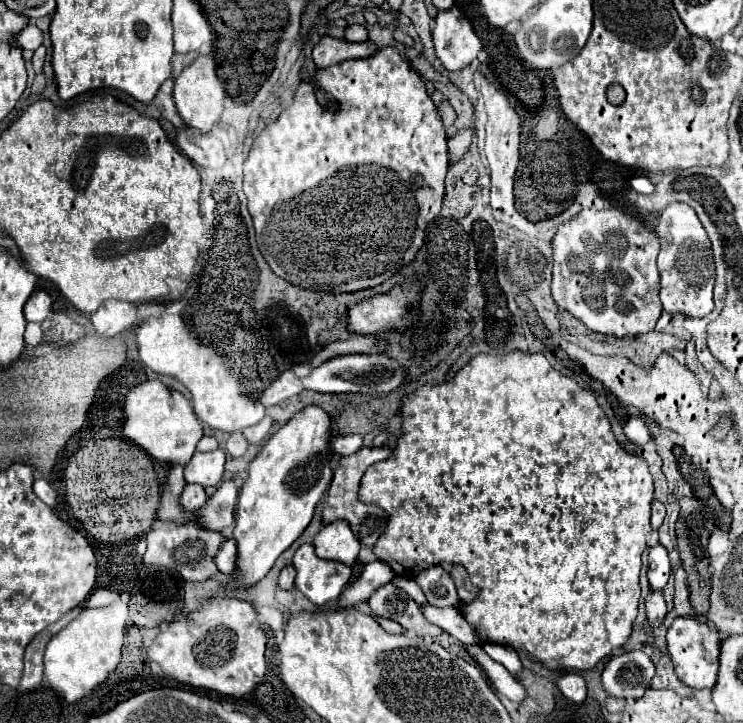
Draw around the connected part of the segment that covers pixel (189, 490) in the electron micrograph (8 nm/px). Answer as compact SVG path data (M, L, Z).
M187 484L183 494L181 494L181 506L189 512L193 510L199 510L207 500L207 494L205 494L205 488L203 486L197 486L197 484Z

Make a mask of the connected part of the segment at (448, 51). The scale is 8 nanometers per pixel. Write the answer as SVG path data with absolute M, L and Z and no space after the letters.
M459 8L437 14L433 44L441 64L453 72L469 66L481 50L481 40L477 38L471 22Z

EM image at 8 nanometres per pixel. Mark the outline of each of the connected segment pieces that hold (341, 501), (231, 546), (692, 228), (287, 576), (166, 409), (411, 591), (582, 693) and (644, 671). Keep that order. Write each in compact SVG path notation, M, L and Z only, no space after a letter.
M361 448L359 452L355 452L351 456L341 456L339 458L339 466L333 472L333 480L331 480L331 486L329 486L329 492L327 492L327 502L323 506L323 522L325 524L343 518L351 524L351 530L361 544L373 546L377 542L377 538L383 534L383 530L387 526L389 514L385 510L381 510L379 506L371 506L371 504L361 502L359 496L357 496L357 490L359 490L359 482L361 482L361 476L365 474L365 470L371 464L381 462L389 456L391 456L389 448Z
M227 534L227 538L223 540L219 552L215 554L215 566L219 572L223 574L229 574L233 572L233 560L237 556L237 546L235 546L235 540Z
M671 202L659 216L657 236L661 252L657 258L661 274L661 304L665 312L685 314L691 318L703 318L713 310L713 284L715 262L709 236L697 218L695 210L685 202Z
M285 566L281 570L281 576L279 576L279 588L281 590L291 590L295 584L295 568L293 566Z
M161 380L141 382L127 392L123 406L121 438L141 446L151 458L185 466L193 456L201 436L203 426L195 416L189 400L181 392L167 388Z
M395 576L395 580L393 580L397 586L401 586L419 606L425 606L427 604L427 598L425 598L425 594L423 594L423 590L417 586L417 582L415 580L409 580L409 578L397 578Z
M565 674L563 678L555 680L557 688L563 692L565 698L569 698L575 704L581 704L587 696L587 686L585 686L585 678L581 674Z
M623 652L613 656L603 670L603 688L617 698L641 698L651 686L655 664L645 652Z

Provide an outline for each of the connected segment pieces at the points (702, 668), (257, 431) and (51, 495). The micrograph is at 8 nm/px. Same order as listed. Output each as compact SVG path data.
M691 616L675 618L671 628L667 630L667 650L675 666L677 678L689 688L709 688L713 690L719 672L719 652L721 652L721 636L717 630L711 630L705 622L699 622Z
M265 416L261 422L253 424L251 428L245 428L245 430L243 430L243 436L247 438L249 444L259 444L259 442L263 442L263 440L269 436L271 428L273 428L273 422L271 422L269 416Z
M37 478L35 484L33 484L33 490L35 490L35 494L37 494L49 508L53 508L53 510L57 508L57 494L55 494L55 490L49 486L47 480Z

